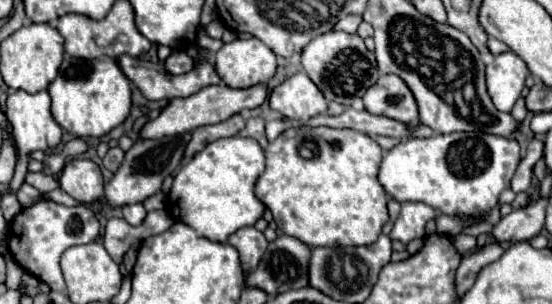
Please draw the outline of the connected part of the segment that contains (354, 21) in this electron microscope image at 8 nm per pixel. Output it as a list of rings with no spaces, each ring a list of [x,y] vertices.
[[[345,16],[343,20],[339,20],[333,26],[333,30],[341,30],[341,32],[347,32],[347,34],[355,34],[359,24],[361,24],[361,16]]]

